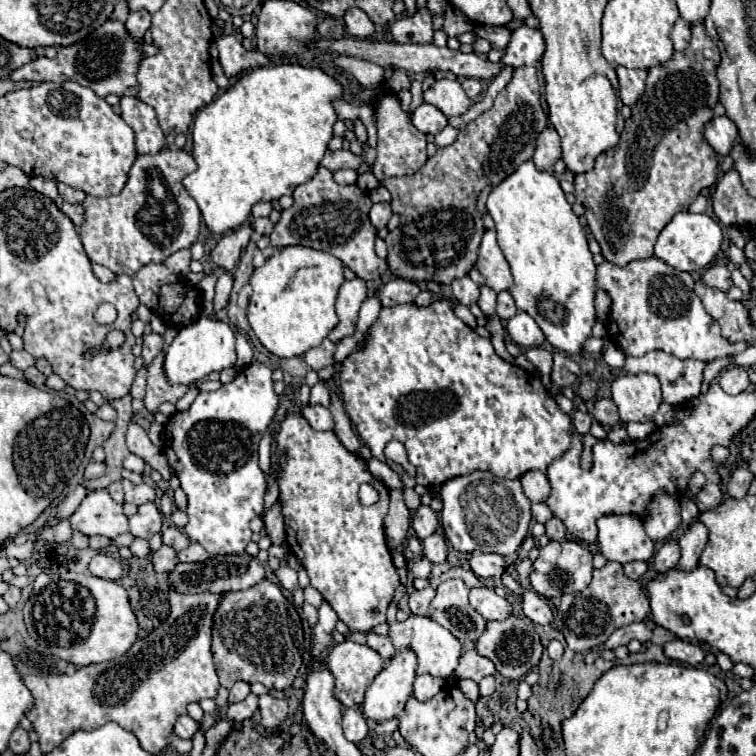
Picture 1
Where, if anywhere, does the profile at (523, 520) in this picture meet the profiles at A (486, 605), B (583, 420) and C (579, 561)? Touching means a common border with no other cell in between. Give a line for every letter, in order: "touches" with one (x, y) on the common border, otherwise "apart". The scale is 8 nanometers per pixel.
A: apart
B: apart
C: apart

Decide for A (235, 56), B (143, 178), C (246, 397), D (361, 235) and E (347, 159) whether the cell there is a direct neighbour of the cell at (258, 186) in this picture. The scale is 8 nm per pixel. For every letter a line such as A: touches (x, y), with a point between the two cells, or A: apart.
A: touches (257, 67)
B: touches (188, 192)
C: apart
D: touches (305, 181)
E: touches (323, 156)

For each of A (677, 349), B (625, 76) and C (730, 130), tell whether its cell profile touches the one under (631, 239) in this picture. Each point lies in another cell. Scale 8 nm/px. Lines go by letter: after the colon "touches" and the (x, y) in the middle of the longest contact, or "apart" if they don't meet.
A: touches (628, 262)
B: touches (644, 89)
C: touches (707, 140)

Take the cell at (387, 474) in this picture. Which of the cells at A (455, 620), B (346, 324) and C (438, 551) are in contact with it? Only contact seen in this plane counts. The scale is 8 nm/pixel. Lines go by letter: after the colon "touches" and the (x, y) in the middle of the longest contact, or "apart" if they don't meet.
A: apart
B: apart
C: apart

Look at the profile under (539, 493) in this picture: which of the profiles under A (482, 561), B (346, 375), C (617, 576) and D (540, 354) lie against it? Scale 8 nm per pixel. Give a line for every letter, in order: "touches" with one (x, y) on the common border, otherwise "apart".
A: apart
B: touches (532, 470)
C: apart
D: apart

